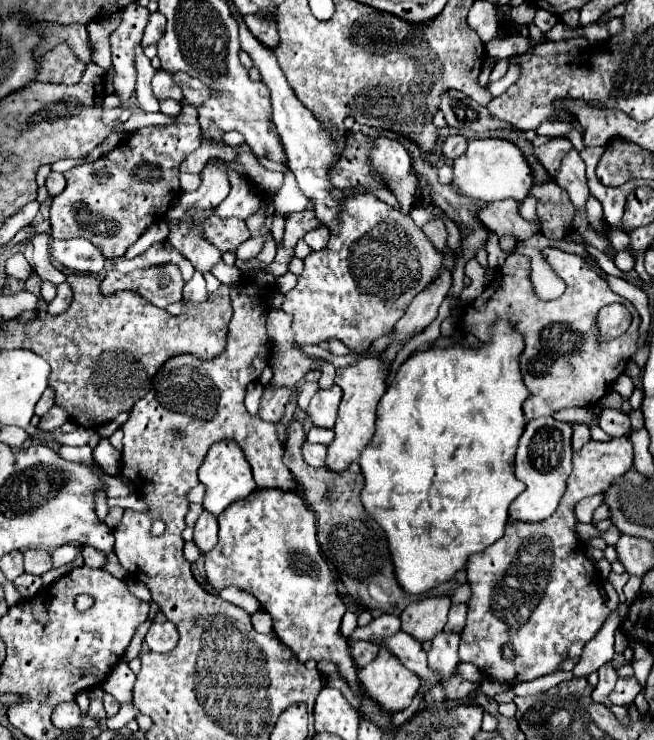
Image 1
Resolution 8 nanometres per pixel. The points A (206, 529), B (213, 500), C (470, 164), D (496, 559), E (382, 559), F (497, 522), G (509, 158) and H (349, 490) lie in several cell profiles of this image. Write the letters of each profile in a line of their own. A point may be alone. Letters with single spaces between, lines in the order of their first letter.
A
B
C G
D
E H
F

